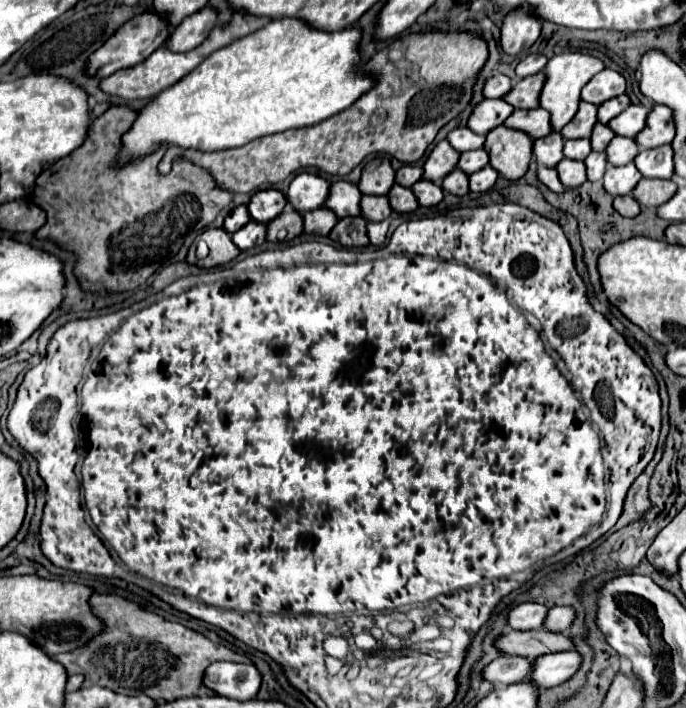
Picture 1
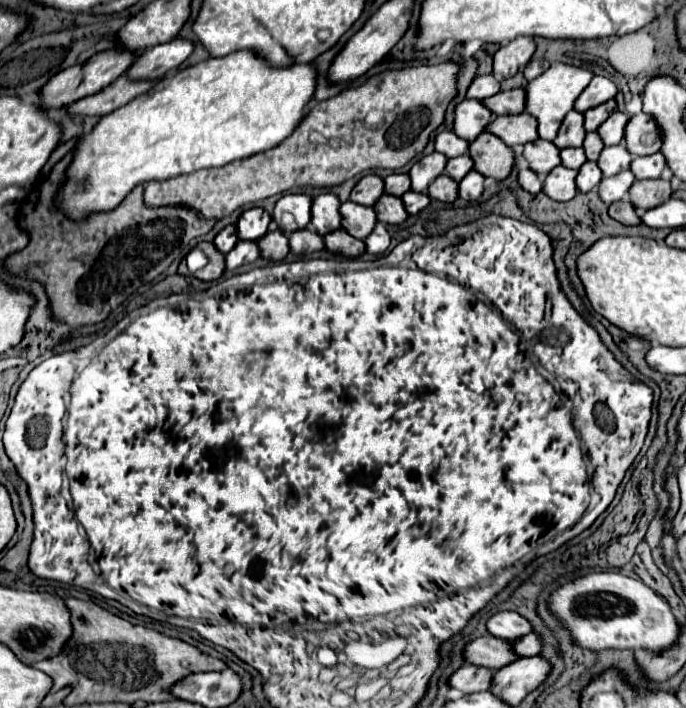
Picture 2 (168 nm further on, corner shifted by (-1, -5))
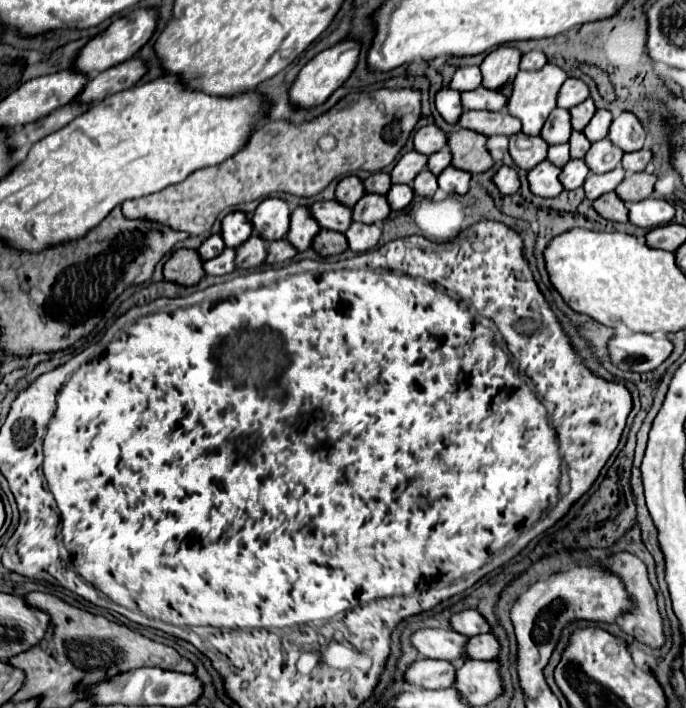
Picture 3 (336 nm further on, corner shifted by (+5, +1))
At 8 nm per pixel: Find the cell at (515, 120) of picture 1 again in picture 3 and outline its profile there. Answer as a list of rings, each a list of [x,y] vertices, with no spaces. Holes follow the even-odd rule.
[[[466,110],[464,116],[456,122],[456,126],[474,130],[484,136],[494,136],[494,134],[504,134],[512,136],[520,132],[520,120],[514,120],[510,114],[504,112],[488,112],[488,110]]]

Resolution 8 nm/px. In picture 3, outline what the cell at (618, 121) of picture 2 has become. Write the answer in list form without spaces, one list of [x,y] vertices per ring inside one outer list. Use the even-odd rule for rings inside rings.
[[[598,110],[594,114],[594,118],[588,122],[588,126],[582,130],[582,134],[590,140],[590,142],[598,142],[602,138],[606,138],[608,128],[612,124],[612,114],[608,110]]]

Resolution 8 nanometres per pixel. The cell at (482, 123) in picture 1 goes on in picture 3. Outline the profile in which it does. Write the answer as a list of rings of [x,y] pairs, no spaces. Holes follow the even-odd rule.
[[[442,88],[436,94],[436,110],[440,112],[440,116],[448,122],[448,124],[456,124],[460,114],[462,114],[462,104],[460,104],[460,92],[452,90],[452,88]]]

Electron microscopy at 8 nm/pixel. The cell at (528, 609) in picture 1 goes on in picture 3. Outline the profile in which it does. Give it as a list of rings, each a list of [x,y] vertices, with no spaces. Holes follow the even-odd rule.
[[[462,610],[462,612],[452,614],[450,628],[460,632],[462,636],[476,636],[476,634],[484,634],[490,630],[488,622],[476,610]]]

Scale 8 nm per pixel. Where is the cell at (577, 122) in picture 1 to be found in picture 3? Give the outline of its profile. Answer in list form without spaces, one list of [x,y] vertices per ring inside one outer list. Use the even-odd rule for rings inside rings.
[[[562,108],[552,110],[552,114],[548,116],[548,120],[544,122],[542,132],[540,132],[540,136],[542,136],[550,146],[568,142],[570,134],[572,134],[570,114],[568,114],[568,110],[562,110]]]

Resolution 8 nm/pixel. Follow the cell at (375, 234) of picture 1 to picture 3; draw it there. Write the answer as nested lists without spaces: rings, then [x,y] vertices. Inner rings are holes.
[[[352,222],[344,236],[348,238],[348,246],[350,246],[352,252],[368,252],[378,244],[380,234],[382,234],[380,228],[374,226],[374,224]]]

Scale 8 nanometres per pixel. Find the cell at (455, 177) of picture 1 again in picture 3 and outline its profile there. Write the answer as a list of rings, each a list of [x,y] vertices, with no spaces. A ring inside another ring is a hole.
[[[422,170],[422,172],[414,178],[414,182],[412,182],[414,194],[418,194],[418,196],[422,196],[422,198],[432,198],[434,192],[436,192],[436,188],[438,188],[436,176],[432,176],[432,172],[428,172],[428,170]]]

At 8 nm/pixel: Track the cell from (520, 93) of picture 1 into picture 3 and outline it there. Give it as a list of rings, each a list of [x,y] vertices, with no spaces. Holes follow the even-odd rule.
[[[476,88],[470,92],[460,94],[464,102],[464,110],[502,110],[506,106],[506,96],[496,92],[496,90],[486,90],[486,88]]]

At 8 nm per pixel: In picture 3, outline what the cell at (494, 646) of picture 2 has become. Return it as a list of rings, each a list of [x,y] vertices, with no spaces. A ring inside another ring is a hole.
[[[422,628],[410,634],[410,644],[416,648],[416,652],[422,658],[434,658],[434,660],[448,660],[456,666],[462,664],[464,658],[464,646],[466,636],[452,632],[452,630],[432,630]]]

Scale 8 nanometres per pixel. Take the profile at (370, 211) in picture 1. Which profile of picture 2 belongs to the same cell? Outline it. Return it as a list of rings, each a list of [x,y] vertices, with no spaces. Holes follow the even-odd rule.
[[[352,200],[342,204],[340,214],[342,214],[342,228],[358,240],[364,240],[374,230],[374,226],[378,222],[374,208],[360,206]]]

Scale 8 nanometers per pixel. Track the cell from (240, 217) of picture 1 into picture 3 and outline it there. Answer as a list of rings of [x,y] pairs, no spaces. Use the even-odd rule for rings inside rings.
[[[216,234],[216,236],[210,236],[210,238],[198,248],[198,254],[200,254],[202,262],[206,262],[206,260],[218,256],[222,250],[224,250],[224,242],[222,242],[222,238]]]

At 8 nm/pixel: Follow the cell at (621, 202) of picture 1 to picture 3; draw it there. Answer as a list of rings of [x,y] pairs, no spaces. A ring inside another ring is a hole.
[[[608,192],[608,194],[600,196],[600,200],[594,200],[592,206],[606,220],[612,220],[612,222],[628,222],[626,204],[614,192]]]

